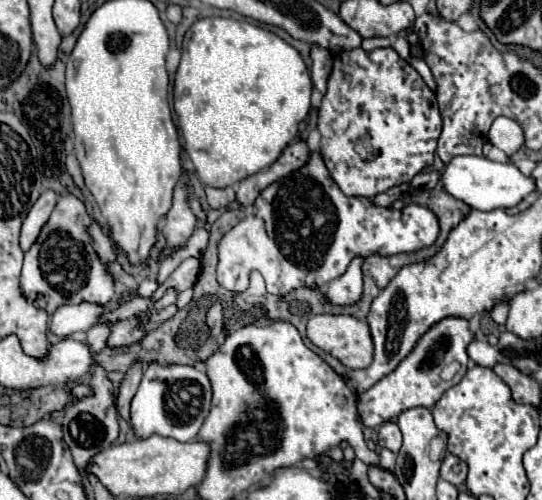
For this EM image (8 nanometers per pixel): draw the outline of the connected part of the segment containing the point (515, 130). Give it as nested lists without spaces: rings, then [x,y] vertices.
[[[497,117],[489,129],[489,141],[511,155],[523,145],[523,129],[509,117]]]

